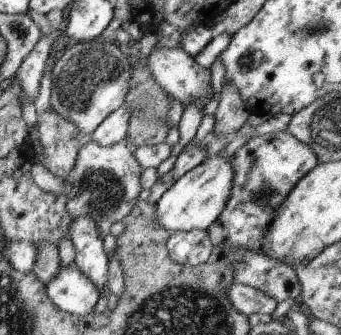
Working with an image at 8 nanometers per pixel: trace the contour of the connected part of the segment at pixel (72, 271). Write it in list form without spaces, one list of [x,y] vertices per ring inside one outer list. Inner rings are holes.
[[[74,262],[60,264],[57,272],[44,284],[44,291],[57,308],[77,316],[89,314],[100,294]]]

